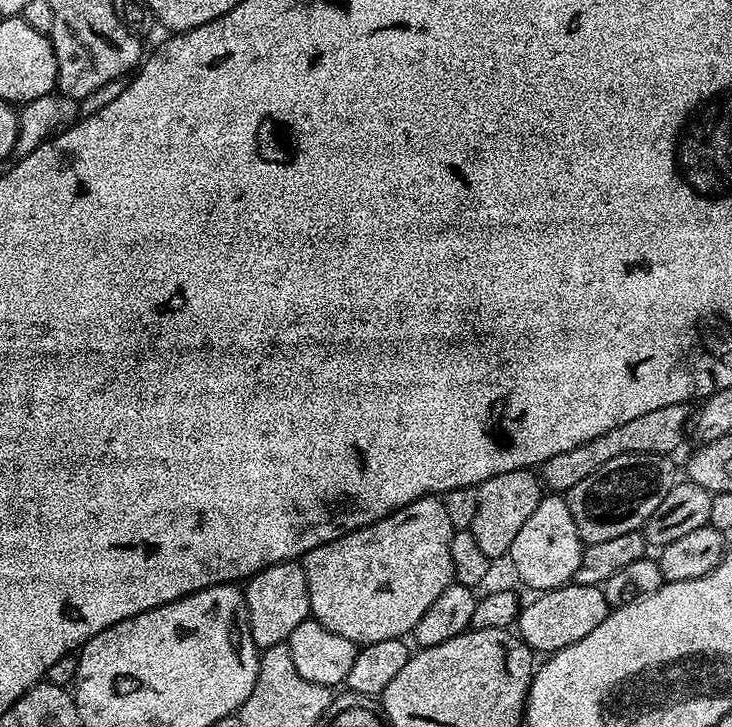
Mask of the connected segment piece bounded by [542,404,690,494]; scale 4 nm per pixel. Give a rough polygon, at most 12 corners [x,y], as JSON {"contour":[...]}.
{"contour":[[688,404],[622,422],[542,466],[549,493],[567,494],[622,454],[672,454]]}

